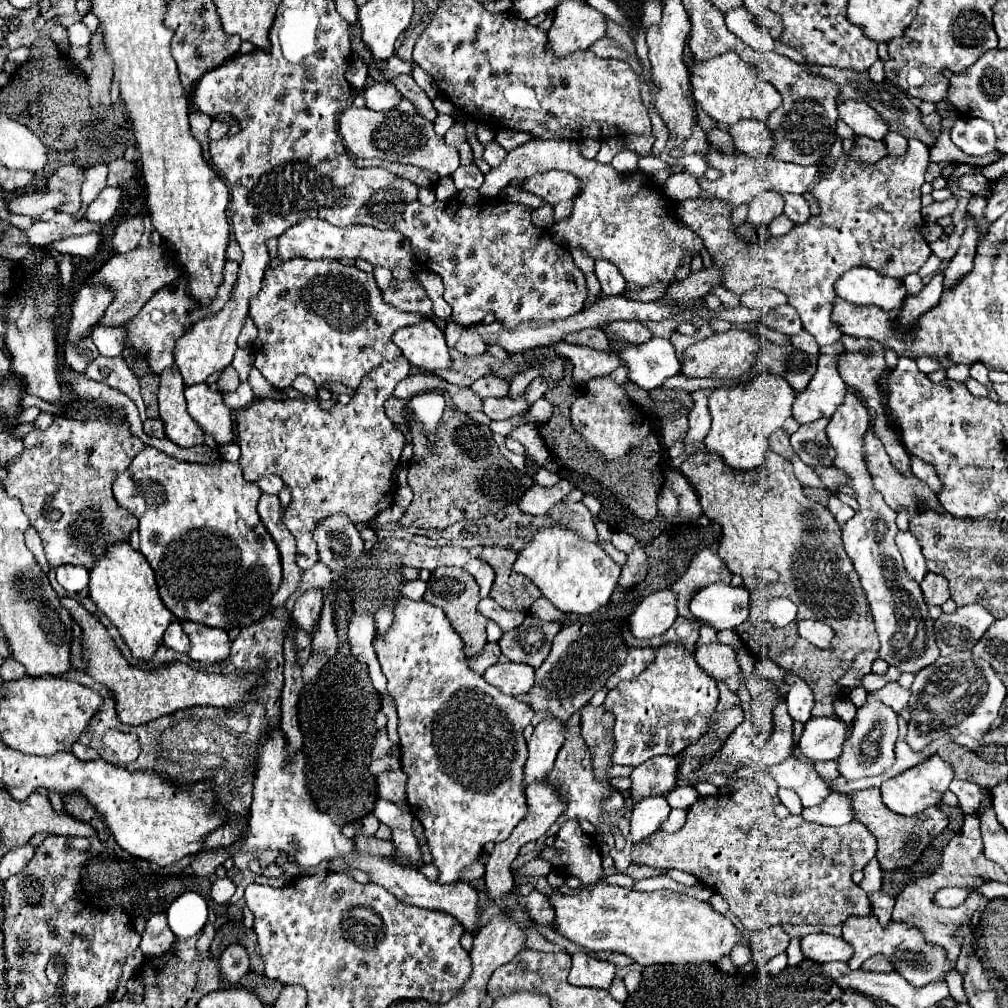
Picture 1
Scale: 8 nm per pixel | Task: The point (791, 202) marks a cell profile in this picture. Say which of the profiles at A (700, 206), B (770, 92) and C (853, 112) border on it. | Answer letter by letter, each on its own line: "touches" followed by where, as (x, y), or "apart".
A: touches (804, 221)
B: apart
C: apart

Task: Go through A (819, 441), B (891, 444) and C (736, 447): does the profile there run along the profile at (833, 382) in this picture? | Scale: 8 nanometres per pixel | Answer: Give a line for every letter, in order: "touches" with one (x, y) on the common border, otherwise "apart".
A: touches (815, 420)
B: touches (839, 373)
C: touches (791, 404)

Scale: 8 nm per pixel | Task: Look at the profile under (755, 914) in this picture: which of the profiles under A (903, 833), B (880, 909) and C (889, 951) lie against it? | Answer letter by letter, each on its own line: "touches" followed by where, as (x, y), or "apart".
A: touches (870, 832)
B: touches (870, 903)
C: touches (856, 915)

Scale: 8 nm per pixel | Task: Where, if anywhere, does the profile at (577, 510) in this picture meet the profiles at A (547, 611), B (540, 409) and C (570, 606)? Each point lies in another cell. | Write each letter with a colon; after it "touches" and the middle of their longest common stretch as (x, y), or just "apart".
A: apart
B: apart
C: touches (576, 533)

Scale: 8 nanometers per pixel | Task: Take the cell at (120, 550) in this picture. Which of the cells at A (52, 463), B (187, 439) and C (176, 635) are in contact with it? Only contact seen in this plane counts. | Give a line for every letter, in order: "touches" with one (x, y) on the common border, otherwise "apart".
A: touches (106, 551)
B: apart
C: touches (165, 630)

